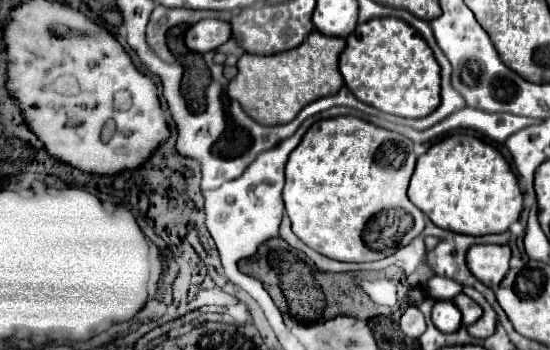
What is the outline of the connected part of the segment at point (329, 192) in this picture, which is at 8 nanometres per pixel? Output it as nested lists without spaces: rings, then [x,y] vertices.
[[[337,116],[315,122],[303,136],[301,144],[291,152],[285,170],[287,182],[283,188],[283,200],[295,236],[315,252],[339,262],[373,262],[407,246],[407,236],[413,228],[413,218],[415,234],[423,230],[425,222],[425,214],[407,198],[415,160],[417,156],[413,152],[413,142],[409,142],[405,136],[379,128],[355,116]]]

